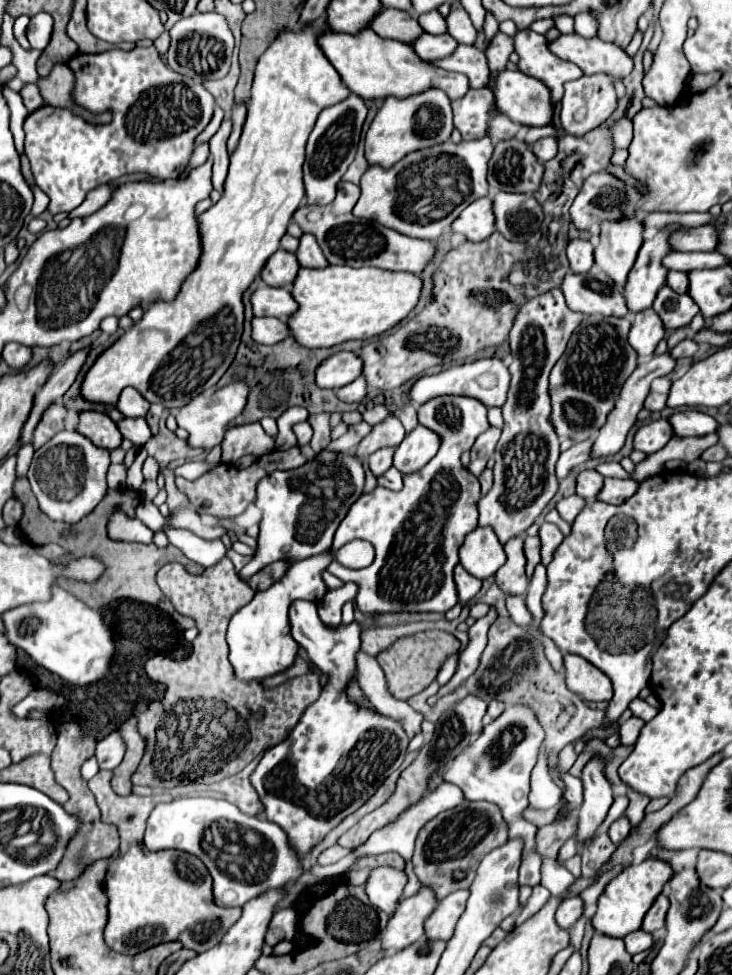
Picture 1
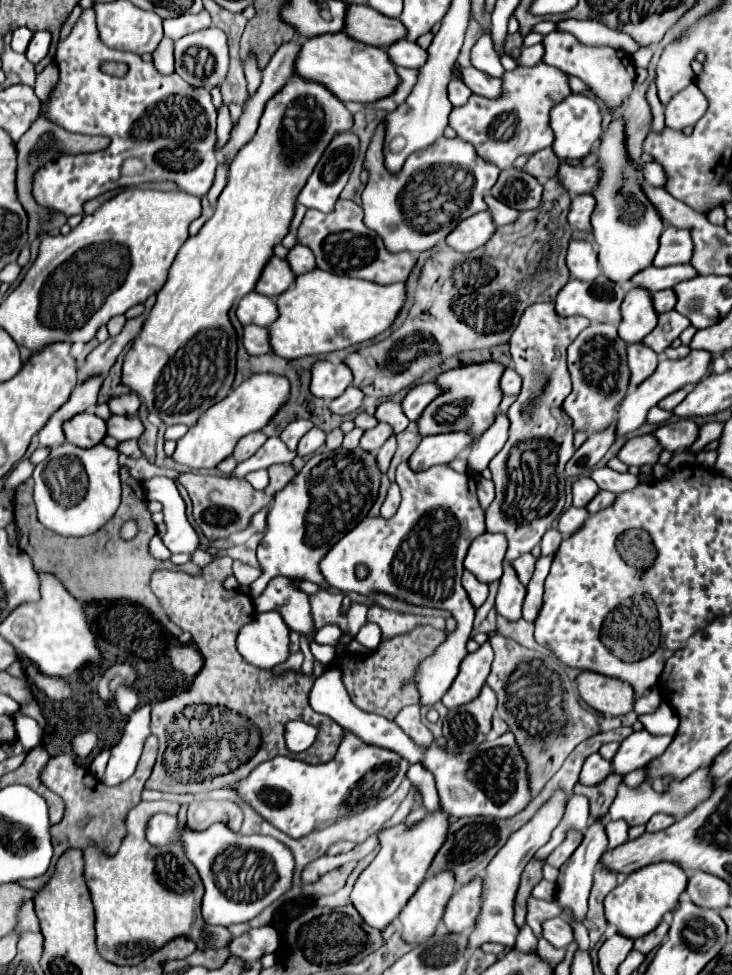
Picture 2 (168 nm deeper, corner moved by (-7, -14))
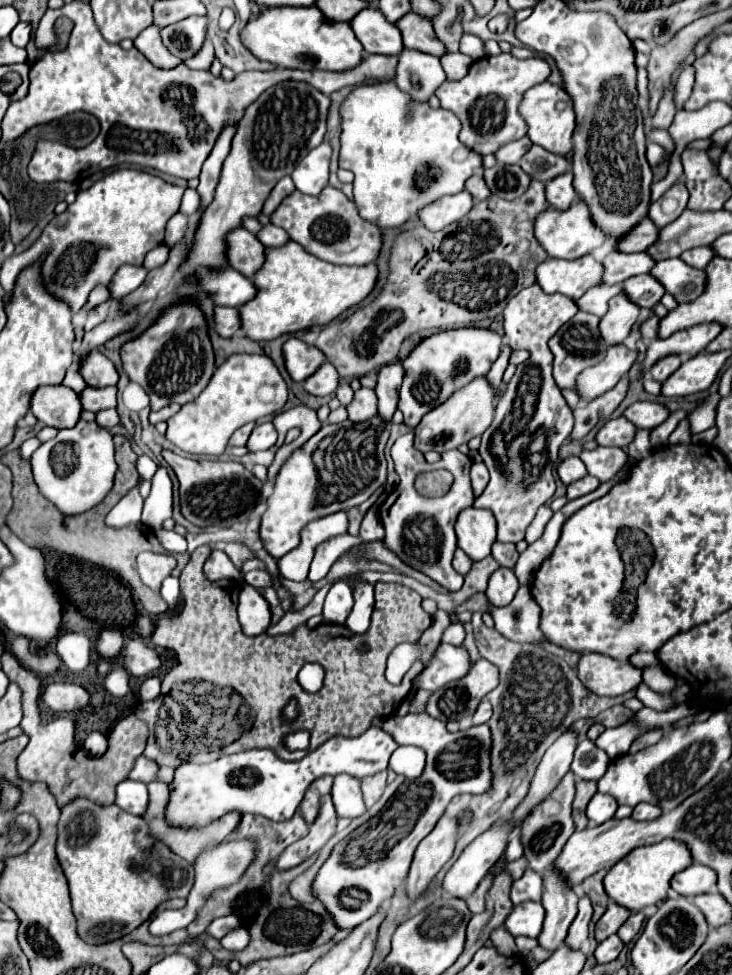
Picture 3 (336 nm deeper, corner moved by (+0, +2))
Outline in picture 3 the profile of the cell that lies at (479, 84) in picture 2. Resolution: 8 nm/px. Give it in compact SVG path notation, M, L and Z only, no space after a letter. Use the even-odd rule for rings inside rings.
M407 12L395 22L395 26L403 34L403 48L411 48L411 50L419 50L435 56L445 54L445 46L437 40L429 18L419 16L415 12Z

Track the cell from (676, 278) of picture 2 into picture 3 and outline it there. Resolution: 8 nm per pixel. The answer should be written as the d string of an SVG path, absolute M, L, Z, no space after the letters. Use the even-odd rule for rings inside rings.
M609 252L603 258L603 280L605 284L623 284L627 278L637 274L647 274L649 268L653 268L655 260L647 256L645 252L639 254L621 254L621 252Z

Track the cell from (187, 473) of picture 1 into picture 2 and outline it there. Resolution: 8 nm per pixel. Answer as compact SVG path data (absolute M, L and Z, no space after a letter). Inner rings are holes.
M274 436L274 438L268 438L266 440L264 448L260 448L260 452L256 452L256 456L252 456L252 460L246 460L246 462L238 464L230 476L244 478L252 470L268 468L268 466L280 464L280 462L292 462L294 458L296 458L296 452L290 452L284 446L284 442L278 436Z

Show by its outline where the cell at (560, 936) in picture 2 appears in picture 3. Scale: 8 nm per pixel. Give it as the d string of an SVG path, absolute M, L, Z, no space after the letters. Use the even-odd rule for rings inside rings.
M523 902L513 906L511 914L503 922L503 928L511 936L537 938L537 932L541 932L543 918L545 918L545 910L539 902Z

